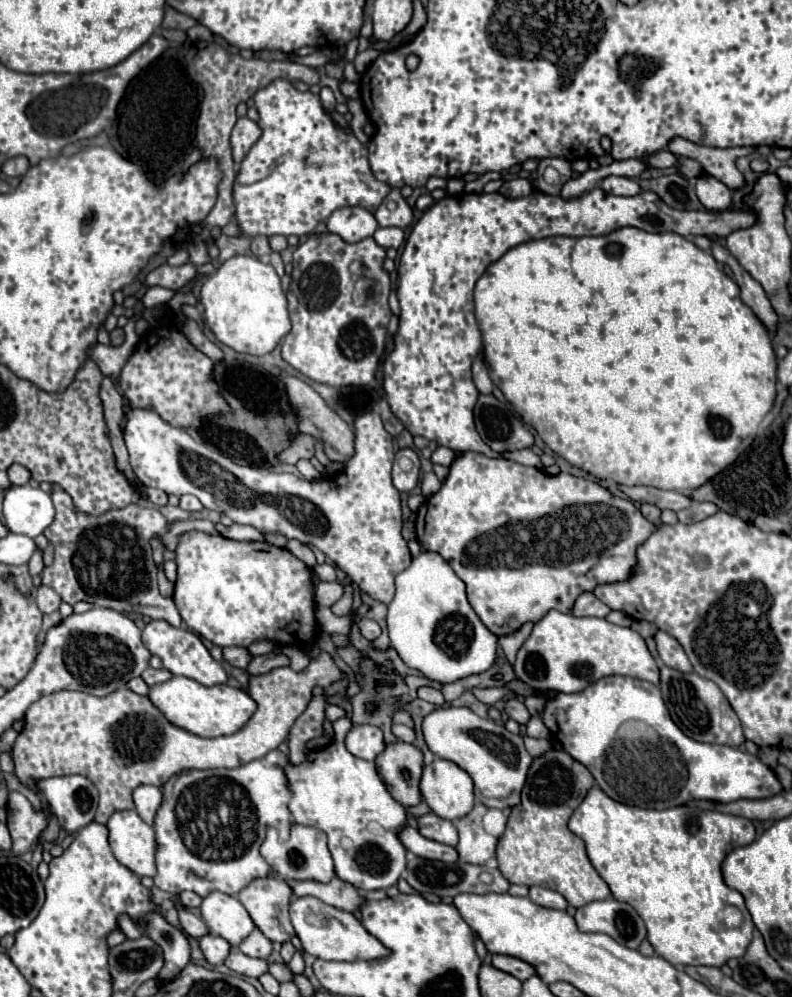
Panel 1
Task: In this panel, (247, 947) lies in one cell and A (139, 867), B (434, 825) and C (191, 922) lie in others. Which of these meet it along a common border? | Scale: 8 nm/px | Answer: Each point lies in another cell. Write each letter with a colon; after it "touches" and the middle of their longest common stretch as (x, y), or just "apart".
A: apart
B: apart
C: apart

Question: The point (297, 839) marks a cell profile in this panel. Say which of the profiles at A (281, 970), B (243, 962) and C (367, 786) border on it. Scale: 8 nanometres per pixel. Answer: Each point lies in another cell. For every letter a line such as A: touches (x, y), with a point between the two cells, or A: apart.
A: apart
B: apart
C: touches (326, 839)

